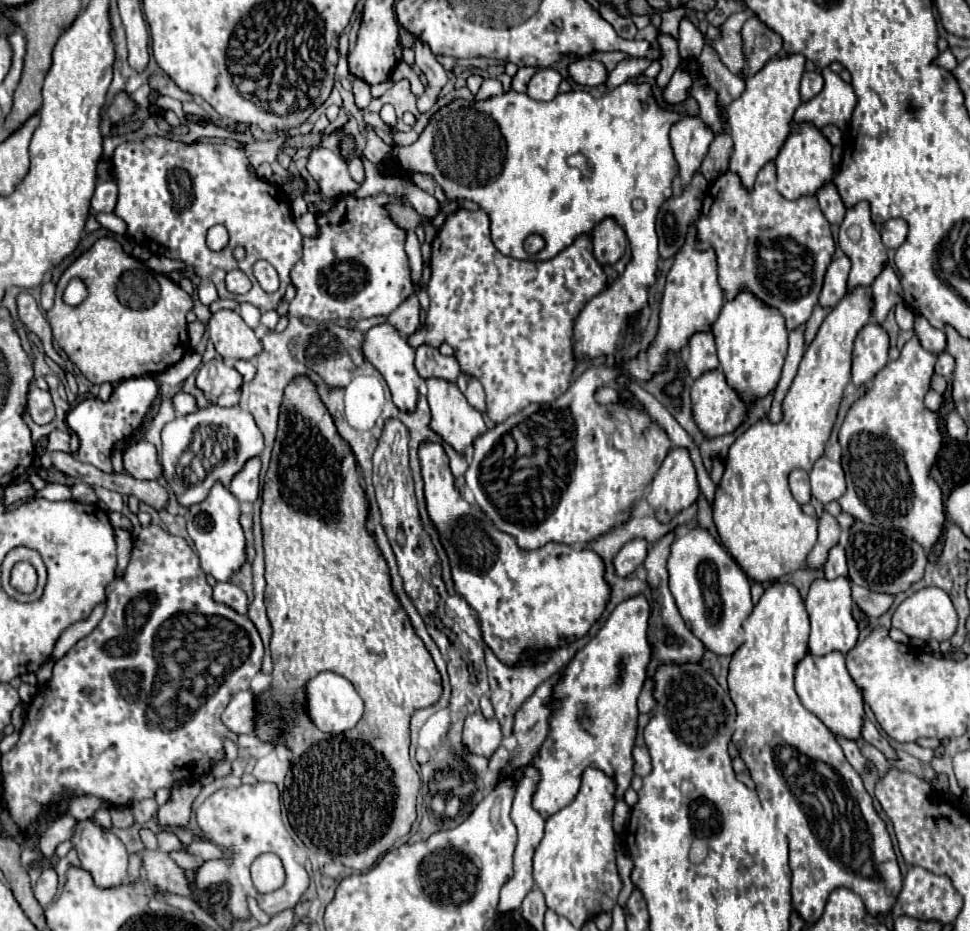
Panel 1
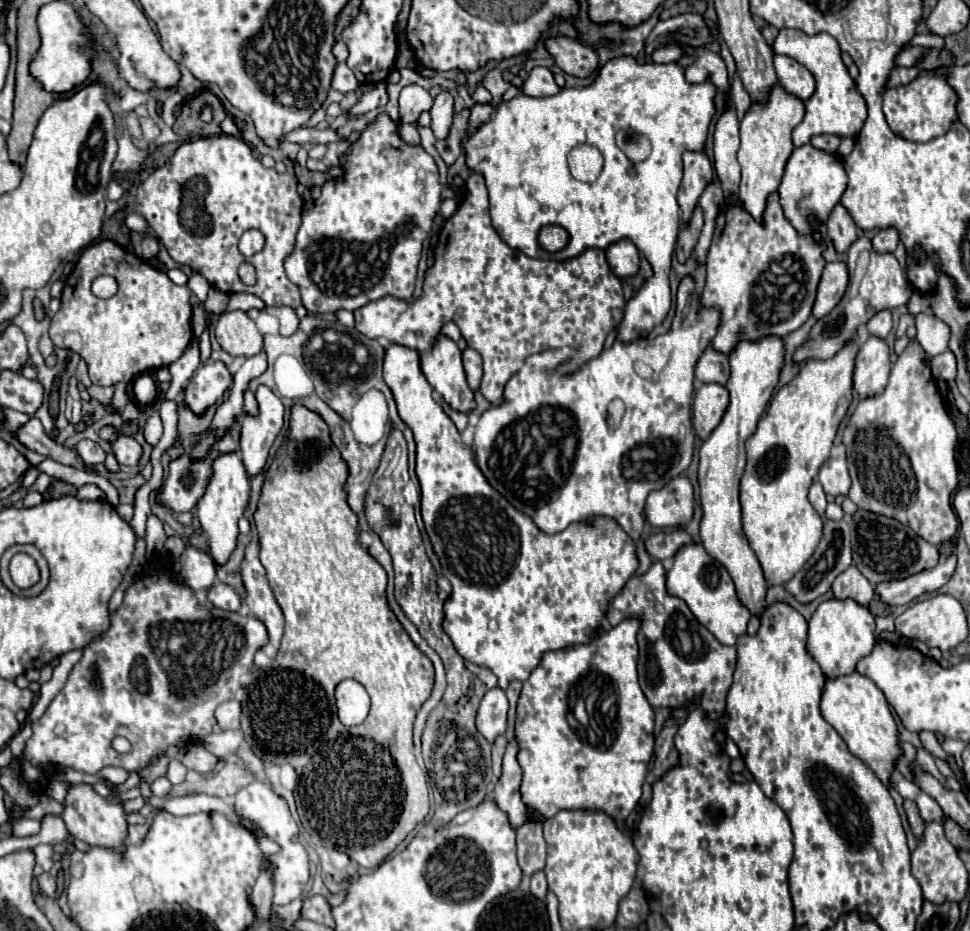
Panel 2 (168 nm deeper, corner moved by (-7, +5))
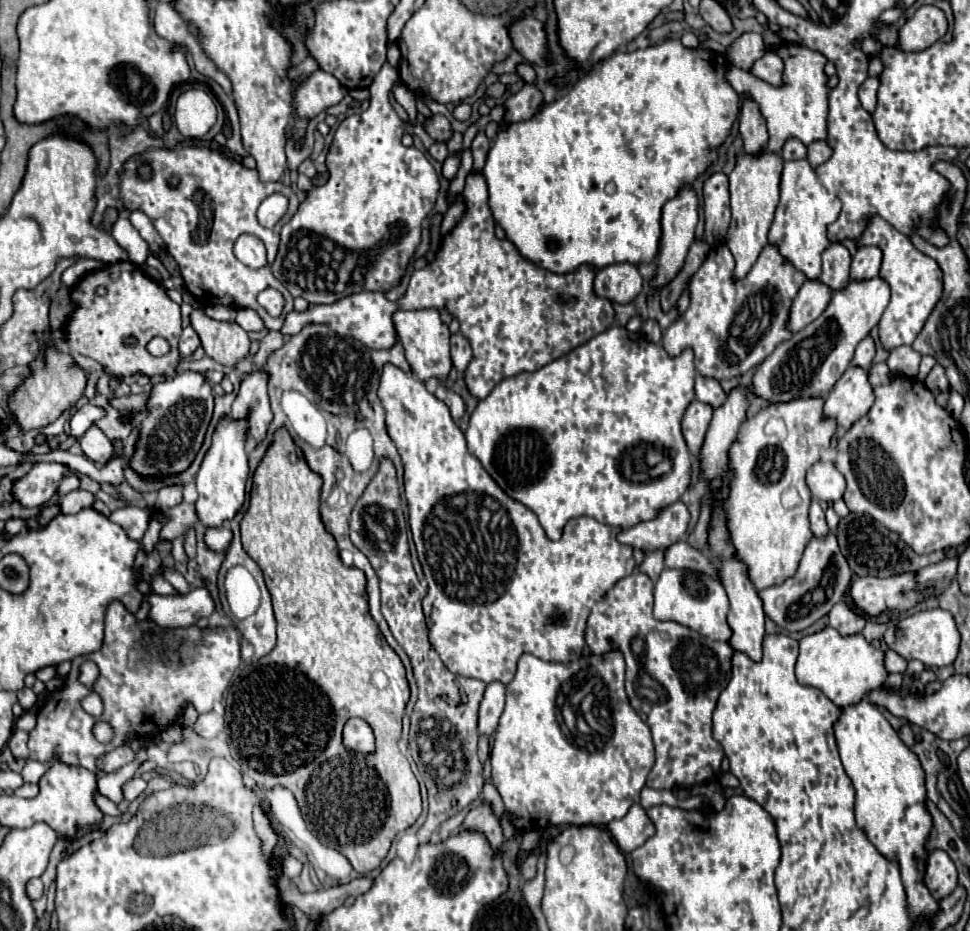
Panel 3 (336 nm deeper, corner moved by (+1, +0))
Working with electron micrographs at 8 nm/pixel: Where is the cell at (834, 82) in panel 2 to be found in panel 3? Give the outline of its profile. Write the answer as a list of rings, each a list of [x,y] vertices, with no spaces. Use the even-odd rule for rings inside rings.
[[[788,45],[788,51],[784,55],[784,73],[780,87],[758,81],[756,77],[752,77],[752,73],[742,73],[742,69],[730,67],[730,73],[726,77],[730,77],[734,89],[742,97],[750,95],[758,103],[760,115],[766,119],[770,133],[768,151],[780,153],[784,141],[790,137],[800,139],[804,145],[810,145],[814,141],[826,141],[828,87],[826,87],[824,65],[826,65],[826,57],[822,57],[822,53],[814,53],[804,45]]]

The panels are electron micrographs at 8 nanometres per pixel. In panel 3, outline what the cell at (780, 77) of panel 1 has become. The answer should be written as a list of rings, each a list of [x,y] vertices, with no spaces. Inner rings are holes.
[[[764,151],[760,157],[746,157],[746,153],[742,153],[734,171],[730,173],[732,223],[726,235],[726,245],[736,259],[736,267],[732,271],[734,281],[748,275],[760,251],[768,243],[768,229],[772,225],[772,217],[778,205],[778,183],[780,183],[782,163],[784,163],[782,157],[770,151]]]

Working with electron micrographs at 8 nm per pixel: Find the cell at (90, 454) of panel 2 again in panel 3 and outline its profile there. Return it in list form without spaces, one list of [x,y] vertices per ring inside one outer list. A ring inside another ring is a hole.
[[[34,463],[32,469],[12,485],[12,495],[22,507],[42,507],[56,493],[60,479],[68,473],[60,463]]]

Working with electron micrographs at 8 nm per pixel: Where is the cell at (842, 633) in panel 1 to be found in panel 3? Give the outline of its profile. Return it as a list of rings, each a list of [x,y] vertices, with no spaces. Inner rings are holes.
[[[826,627],[820,633],[808,635],[800,641],[800,657],[796,663],[796,677],[802,685],[820,689],[834,705],[850,707],[860,703],[870,691],[880,689],[888,677],[884,669],[884,653],[872,647],[862,635],[842,637],[836,629]]]

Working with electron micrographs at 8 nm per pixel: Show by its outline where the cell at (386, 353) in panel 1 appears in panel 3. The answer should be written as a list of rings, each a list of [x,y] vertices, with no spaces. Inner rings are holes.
[[[386,365],[378,397],[386,409],[388,435],[404,463],[408,523],[428,581],[428,595],[422,607],[428,621],[430,645],[448,671],[484,683],[502,681],[508,685],[516,673],[516,661],[524,653],[538,653],[540,659],[554,663],[580,659],[590,609],[604,599],[616,581],[636,571],[632,549],[616,539],[620,529],[598,523],[592,517],[576,517],[566,523],[562,539],[548,539],[538,517],[508,497],[482,463],[468,453],[466,437],[450,417],[448,407],[428,393],[414,373]]]

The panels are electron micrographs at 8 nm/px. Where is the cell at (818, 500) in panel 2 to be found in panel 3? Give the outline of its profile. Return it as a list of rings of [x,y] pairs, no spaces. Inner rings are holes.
[[[814,499],[812,507],[810,507],[810,529],[814,533],[814,537],[826,537],[830,533],[826,519],[824,519],[824,509],[820,507],[820,503]]]

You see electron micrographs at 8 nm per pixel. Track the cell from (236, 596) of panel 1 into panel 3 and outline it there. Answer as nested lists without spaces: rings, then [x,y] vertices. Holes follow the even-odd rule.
[[[142,585],[140,589],[142,589],[142,593],[148,597],[148,601],[150,601],[148,619],[154,621],[160,629],[190,627],[190,625],[196,625],[196,621],[198,621],[200,617],[210,617],[210,615],[214,613],[214,601],[212,601],[212,597],[210,597],[210,593],[208,593],[206,589],[190,589],[190,593],[178,595],[176,599],[156,595],[156,593],[150,589],[150,585]]]

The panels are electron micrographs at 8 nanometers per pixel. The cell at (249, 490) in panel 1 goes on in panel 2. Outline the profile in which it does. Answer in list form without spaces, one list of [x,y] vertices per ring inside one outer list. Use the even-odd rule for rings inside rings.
[[[260,386],[256,392],[256,400],[260,406],[260,414],[256,418],[246,416],[240,424],[242,440],[240,440],[240,454],[250,478],[258,476],[264,470],[268,460],[268,450],[282,428],[284,406],[280,398],[266,386]]]

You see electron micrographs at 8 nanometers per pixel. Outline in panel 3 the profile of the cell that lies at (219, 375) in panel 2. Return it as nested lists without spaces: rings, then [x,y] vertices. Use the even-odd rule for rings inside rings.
[[[182,371],[174,377],[168,377],[162,383],[156,383],[146,401],[148,413],[144,419],[136,421],[136,411],[130,411],[120,417],[120,421],[130,421],[138,427],[138,439],[134,445],[134,455],[130,457],[128,465],[140,477],[154,477],[164,479],[168,475],[178,475],[190,467],[196,453],[202,447],[212,409],[214,397],[210,393],[210,383],[204,375],[194,371]]]

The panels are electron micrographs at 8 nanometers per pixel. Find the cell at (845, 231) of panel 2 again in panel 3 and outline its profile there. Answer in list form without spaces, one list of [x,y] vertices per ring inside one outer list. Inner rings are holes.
[[[832,243],[824,255],[822,255],[822,277],[820,281],[832,289],[832,291],[842,291],[848,285],[848,271],[850,271],[850,253],[844,245]]]

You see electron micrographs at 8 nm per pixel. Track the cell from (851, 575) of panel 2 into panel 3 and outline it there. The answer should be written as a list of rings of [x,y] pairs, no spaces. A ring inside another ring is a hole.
[[[848,603],[834,605],[834,609],[828,613],[828,619],[830,619],[830,627],[834,627],[844,637],[862,633],[866,623],[866,619],[858,611],[854,611]]]

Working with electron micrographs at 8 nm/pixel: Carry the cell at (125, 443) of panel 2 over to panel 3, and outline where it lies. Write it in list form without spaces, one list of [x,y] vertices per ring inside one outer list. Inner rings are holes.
[[[90,425],[86,429],[86,433],[80,437],[80,447],[84,451],[84,455],[94,461],[94,463],[108,463],[112,457],[112,443],[110,439],[100,431],[98,425]]]

